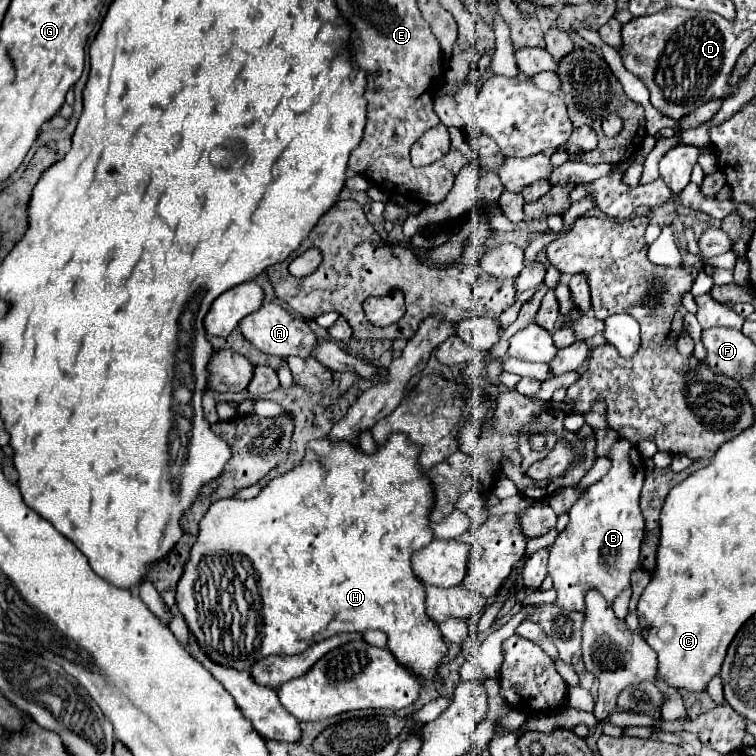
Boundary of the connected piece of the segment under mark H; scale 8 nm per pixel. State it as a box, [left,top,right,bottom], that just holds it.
[176,432,446,682]

